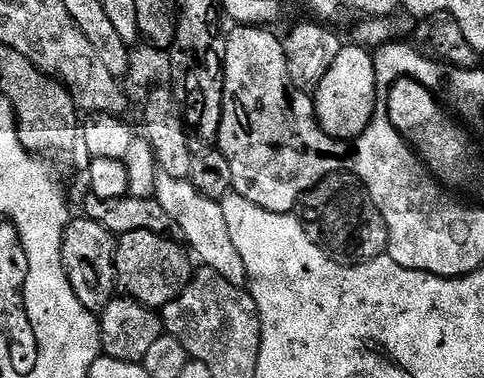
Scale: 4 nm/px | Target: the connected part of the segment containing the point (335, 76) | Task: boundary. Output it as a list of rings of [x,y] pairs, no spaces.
[[[344,44],[335,63],[319,81],[314,109],[324,132],[334,139],[352,141],[369,126],[375,110],[376,77],[372,54],[360,44]]]

